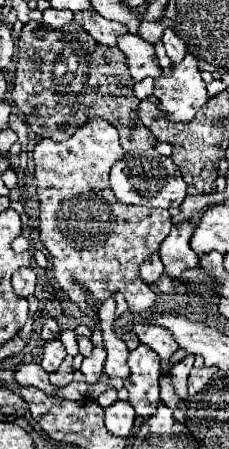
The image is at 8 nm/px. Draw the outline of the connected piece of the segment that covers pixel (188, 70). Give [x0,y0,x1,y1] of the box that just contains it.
[155,52,207,122]

